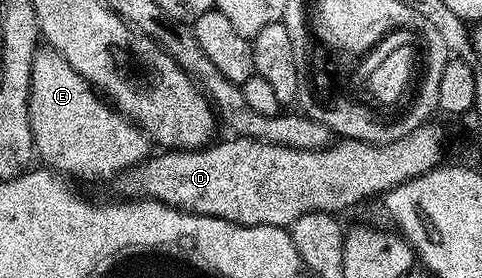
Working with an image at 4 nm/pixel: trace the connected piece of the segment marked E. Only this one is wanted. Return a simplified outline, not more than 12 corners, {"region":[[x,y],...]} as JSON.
{"region":[[34,52],[37,157],[110,178],[152,154],[60,52]]}

